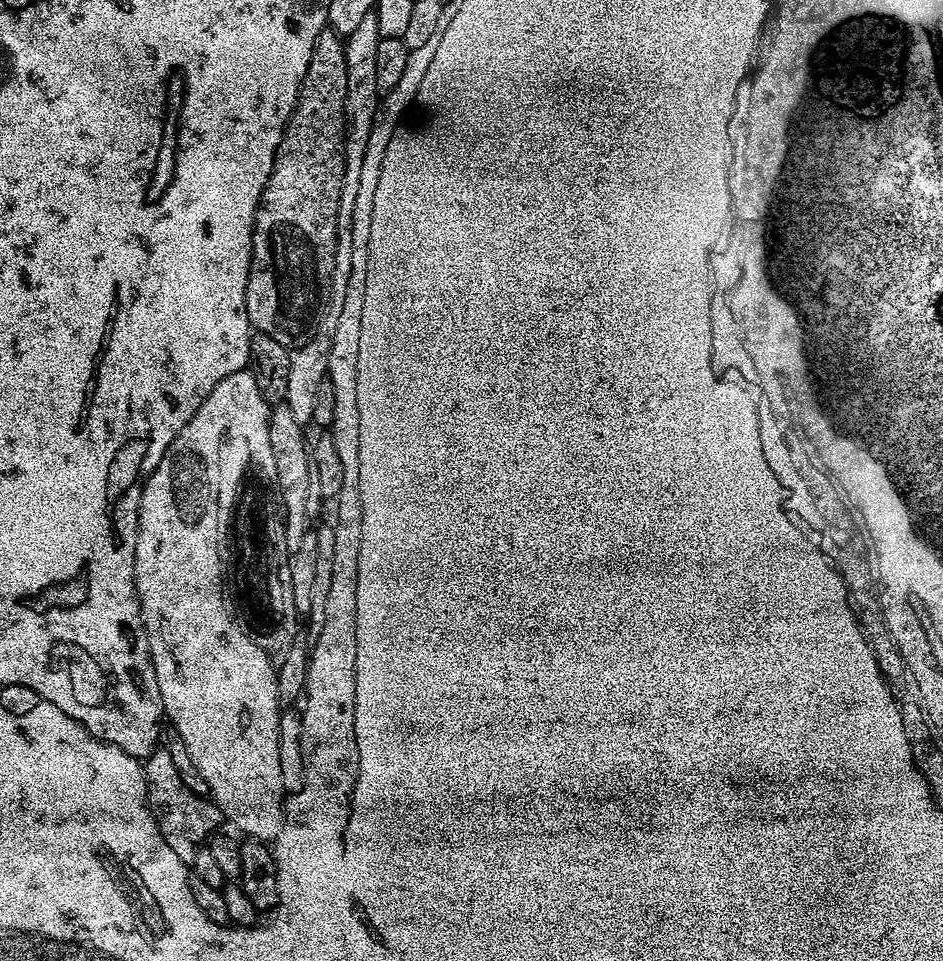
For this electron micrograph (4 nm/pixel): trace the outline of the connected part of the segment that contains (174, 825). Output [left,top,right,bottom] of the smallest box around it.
[142,751,214,865]

